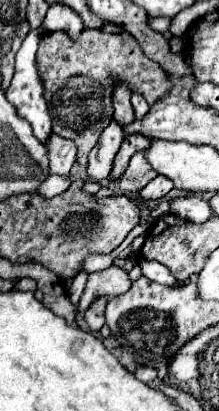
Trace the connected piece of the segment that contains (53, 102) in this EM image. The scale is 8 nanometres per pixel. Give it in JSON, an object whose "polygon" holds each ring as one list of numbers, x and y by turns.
{"polygon":[[84,29,76,41,72,41,66,33,60,33,60,31,46,33,40,41,36,59,38,59,40,77,44,83,44,97,46,97,46,103,50,107,50,115,52,115,52,131,58,133,60,137,76,141,76,145,78,145,76,161,80,165,88,163,88,153,96,145,102,129,108,127,108,123,112,121,114,109,112,109,112,101,110,101,110,93,112,93,112,87,108,83,110,77,120,77,120,79,128,81,130,89,140,93,150,105,170,89,168,75,162,71,162,67,158,63,154,63,152,59,148,59,144,55,138,41,130,33,114,35,114,33,104,33,102,29]]}

